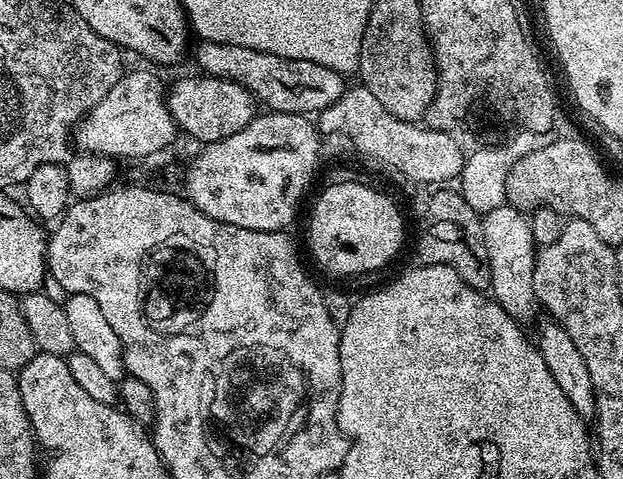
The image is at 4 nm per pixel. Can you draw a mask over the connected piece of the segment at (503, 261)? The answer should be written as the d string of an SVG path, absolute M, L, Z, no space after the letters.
M504 204L482 215L482 238L486 246L487 259L490 262L492 297L498 301L503 309L516 320L523 322L537 309L535 291L533 290L533 266L537 243L532 235L530 219L522 209Z

